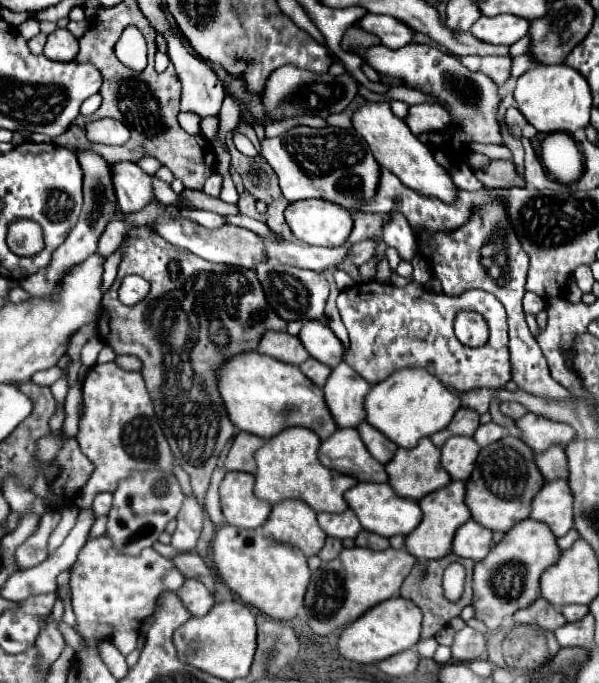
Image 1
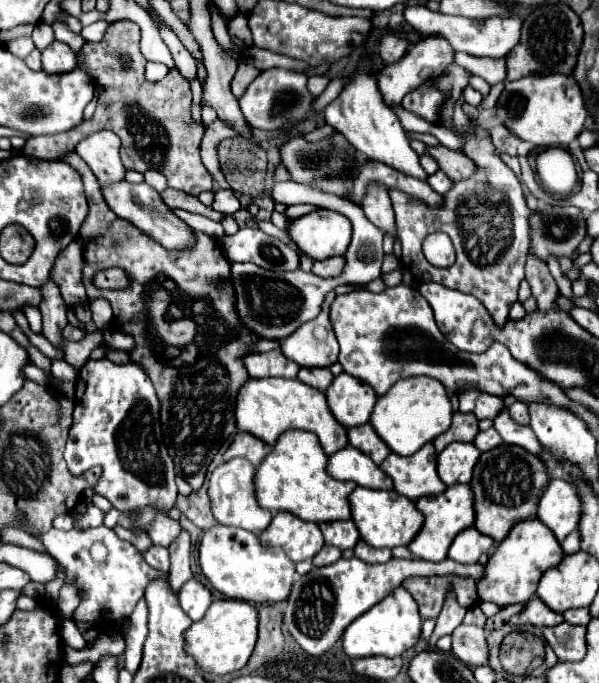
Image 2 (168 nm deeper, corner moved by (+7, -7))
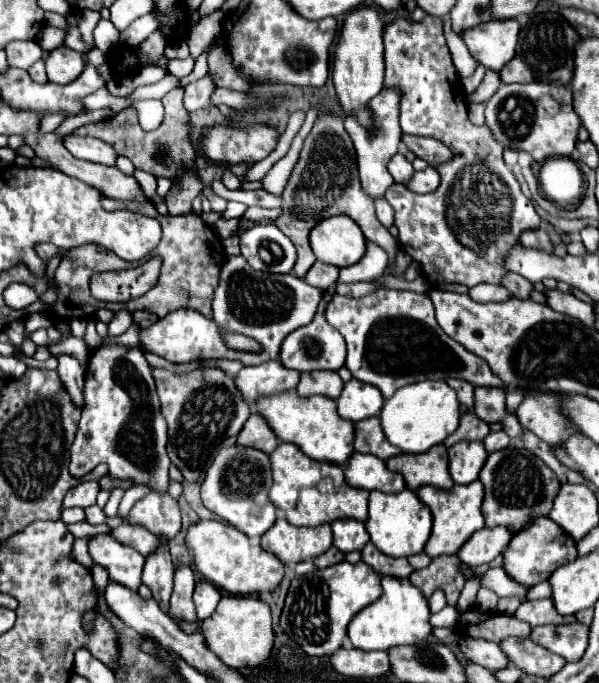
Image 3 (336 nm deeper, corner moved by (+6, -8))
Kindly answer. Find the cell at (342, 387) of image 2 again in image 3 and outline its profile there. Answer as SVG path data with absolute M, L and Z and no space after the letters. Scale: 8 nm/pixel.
M354 378L344 386L344 392L338 398L340 416L352 422L360 422L364 418L378 416L382 406L384 406L382 392L376 386L364 384Z

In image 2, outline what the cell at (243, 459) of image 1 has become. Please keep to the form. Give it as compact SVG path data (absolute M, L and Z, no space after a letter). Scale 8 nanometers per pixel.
M239 431L233 439L233 443L229 445L229 449L223 455L223 461L231 461L235 457L243 457L247 461L251 461L253 467L259 467L259 463L263 461L263 457L267 455L267 451L271 451L271 447L267 443L263 443L261 439L255 439L253 435L247 435L243 431Z

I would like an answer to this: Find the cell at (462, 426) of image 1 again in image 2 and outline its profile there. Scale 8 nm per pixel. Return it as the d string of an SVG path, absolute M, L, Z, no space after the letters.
M453 413L453 423L451 423L449 431L445 431L443 435L439 435L433 441L435 451L441 453L445 449L445 445L449 445L453 441L471 441L479 433L477 423L479 421L473 413Z

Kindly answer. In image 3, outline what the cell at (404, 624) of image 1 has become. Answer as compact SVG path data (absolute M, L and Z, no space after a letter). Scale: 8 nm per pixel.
M382 576L382 596L374 604L362 608L362 612L358 612L348 626L348 638L356 648L362 646L392 648L396 644L414 644L424 640L430 632L432 626L428 600L408 578L394 576Z

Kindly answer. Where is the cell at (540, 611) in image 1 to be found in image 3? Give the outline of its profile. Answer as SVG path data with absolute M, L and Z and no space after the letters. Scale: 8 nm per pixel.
M552 598L546 600L532 600L520 604L516 610L516 616L530 626L540 626L540 624L572 624L576 622L576 616L562 616L558 614Z

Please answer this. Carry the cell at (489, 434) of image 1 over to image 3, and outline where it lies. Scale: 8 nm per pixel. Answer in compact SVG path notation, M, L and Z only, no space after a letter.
M490 432L484 438L484 446L488 452L496 452L496 450L504 450L510 446L510 438L506 432Z

